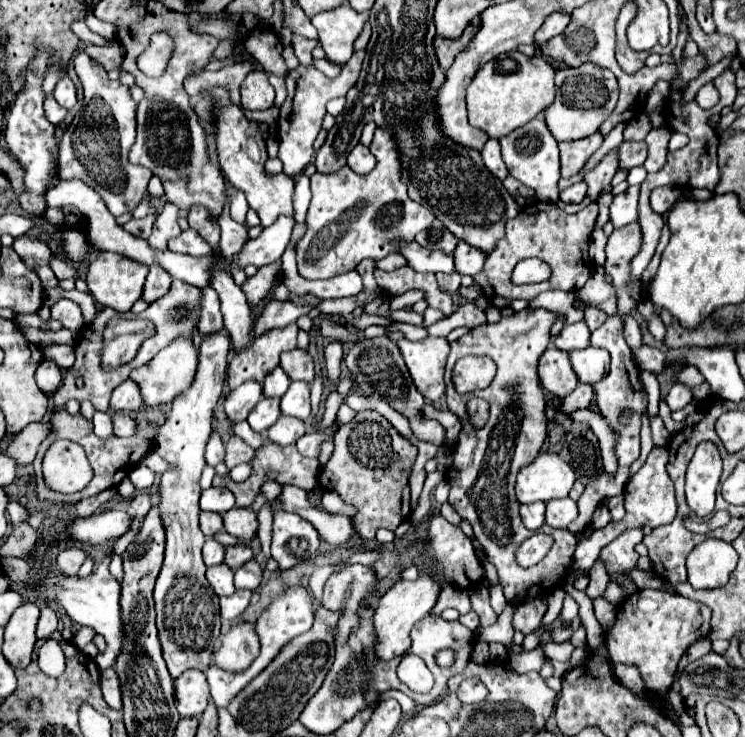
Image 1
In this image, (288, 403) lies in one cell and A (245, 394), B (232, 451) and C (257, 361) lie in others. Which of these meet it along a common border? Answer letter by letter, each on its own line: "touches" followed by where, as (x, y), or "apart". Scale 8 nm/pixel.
A: apart
B: apart
C: apart

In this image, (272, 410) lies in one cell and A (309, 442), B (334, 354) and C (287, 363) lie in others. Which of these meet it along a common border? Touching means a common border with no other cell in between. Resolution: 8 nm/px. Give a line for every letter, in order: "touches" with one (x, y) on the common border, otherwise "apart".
A: apart
B: apart
C: apart

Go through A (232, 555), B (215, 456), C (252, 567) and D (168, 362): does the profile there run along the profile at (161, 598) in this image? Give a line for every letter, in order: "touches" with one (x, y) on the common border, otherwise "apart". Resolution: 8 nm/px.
A: apart
B: touches (206, 446)
C: apart
D: touches (193, 377)

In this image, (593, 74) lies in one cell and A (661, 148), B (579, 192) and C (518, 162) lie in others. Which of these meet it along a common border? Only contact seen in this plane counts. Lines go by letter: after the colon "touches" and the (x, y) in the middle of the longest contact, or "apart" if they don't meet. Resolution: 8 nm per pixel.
A: apart
B: apart
C: touches (548, 128)

